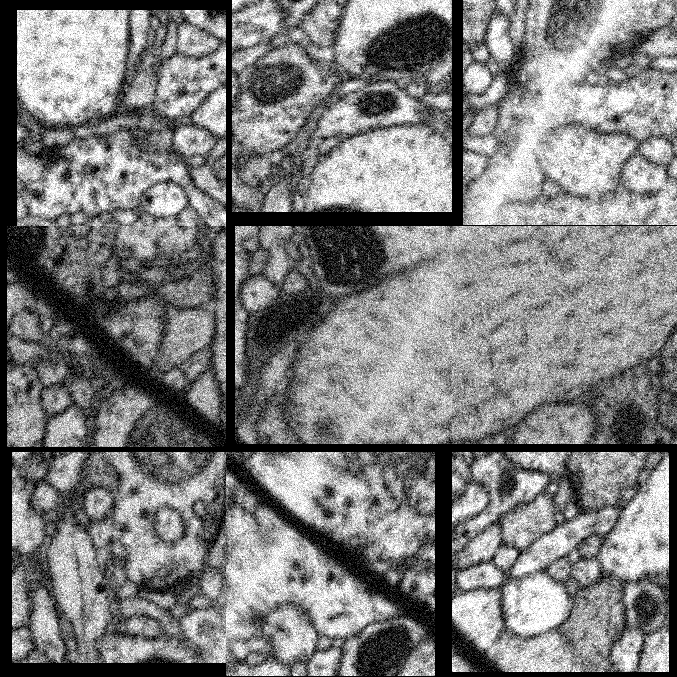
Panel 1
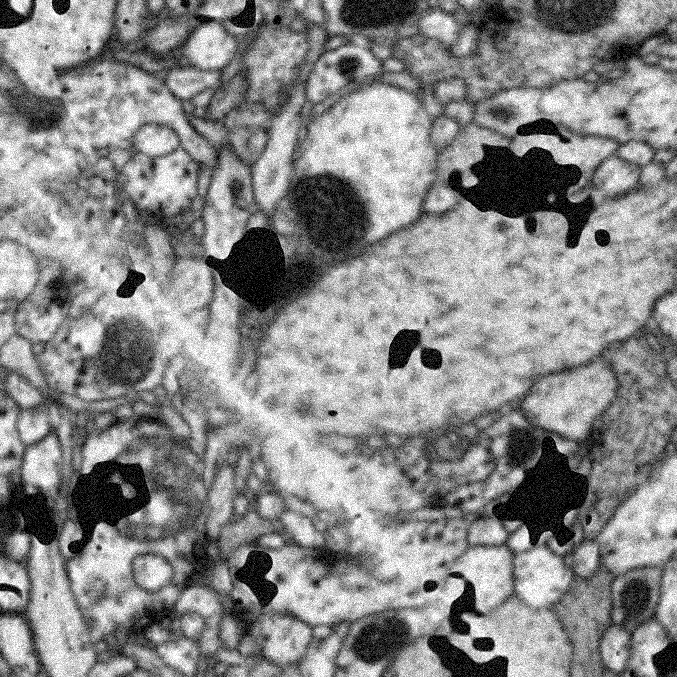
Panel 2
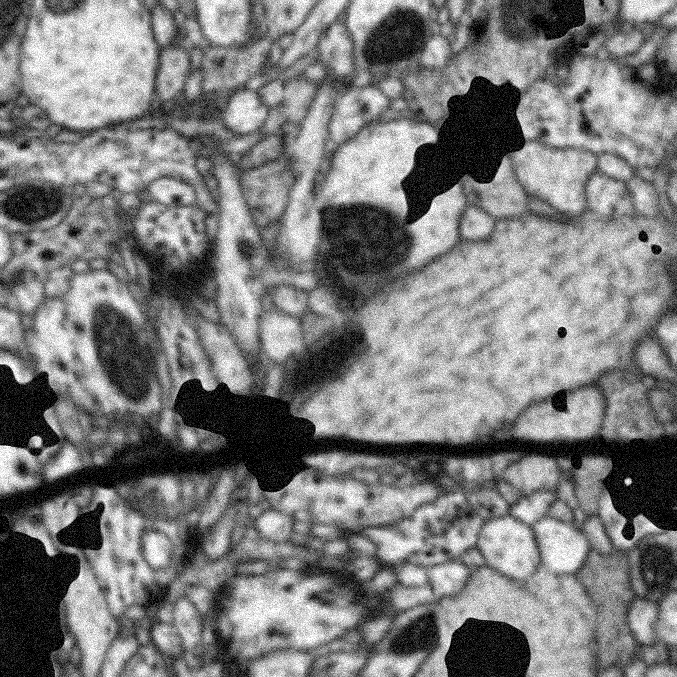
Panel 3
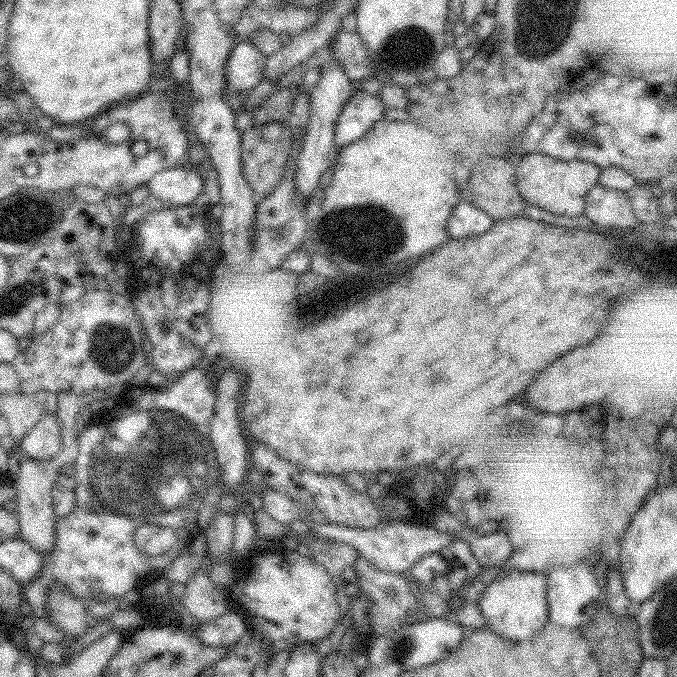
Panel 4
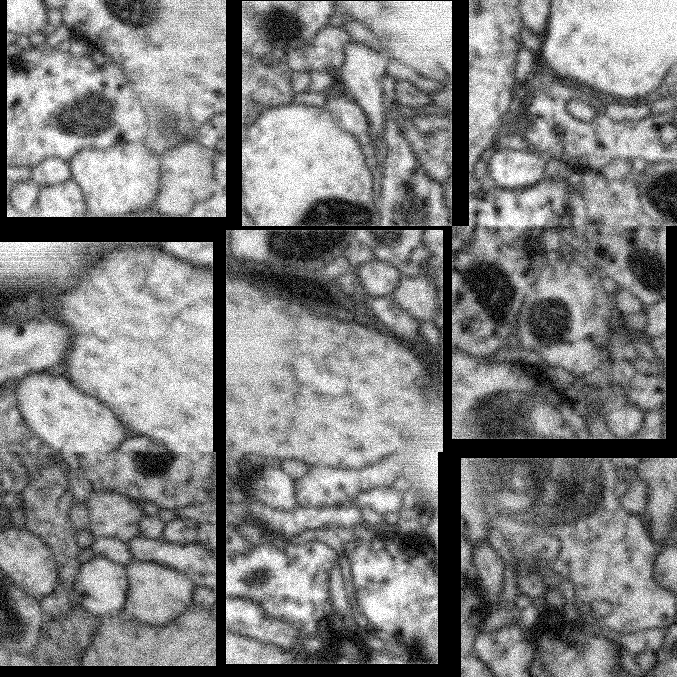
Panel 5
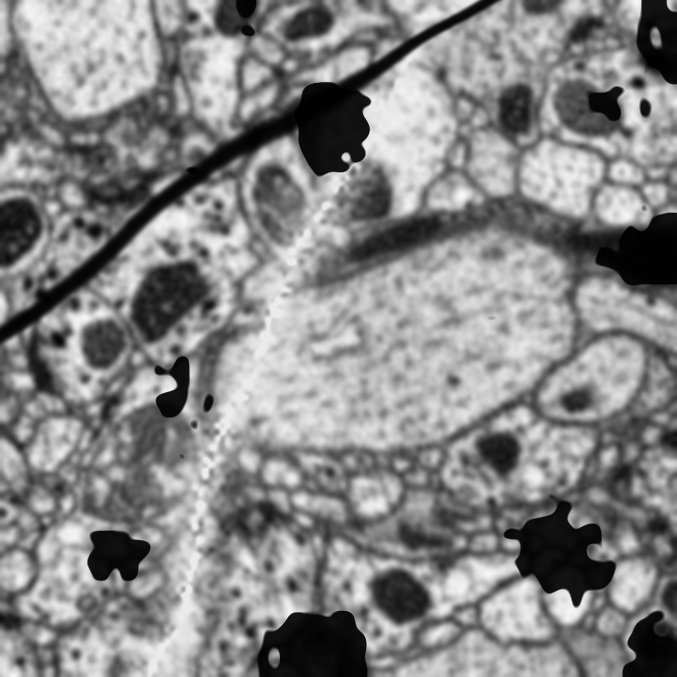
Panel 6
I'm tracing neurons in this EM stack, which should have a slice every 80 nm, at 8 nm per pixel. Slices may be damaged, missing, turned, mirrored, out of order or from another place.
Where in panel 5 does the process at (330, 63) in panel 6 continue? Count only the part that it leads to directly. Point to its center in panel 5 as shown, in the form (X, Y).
(363, 69)

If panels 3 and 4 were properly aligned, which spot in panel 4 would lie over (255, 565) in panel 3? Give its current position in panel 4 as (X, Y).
(272, 546)

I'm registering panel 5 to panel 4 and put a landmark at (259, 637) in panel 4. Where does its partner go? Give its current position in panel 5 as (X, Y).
(429, 632)

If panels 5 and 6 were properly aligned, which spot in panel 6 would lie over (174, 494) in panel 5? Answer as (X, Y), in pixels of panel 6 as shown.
(486, 503)

